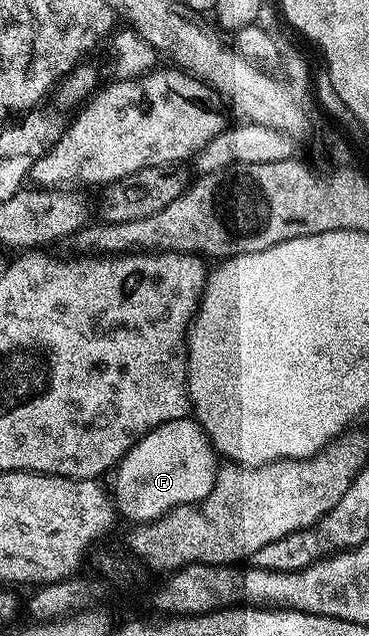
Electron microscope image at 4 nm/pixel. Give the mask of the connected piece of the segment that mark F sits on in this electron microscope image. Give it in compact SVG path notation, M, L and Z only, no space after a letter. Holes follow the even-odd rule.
M174 420L146 432L114 469L113 500L120 517L131 522L158 520L170 508L182 504L197 504L213 490L215 476L220 470L217 453L211 439L198 420ZM135 500L139 504L135 504Z

